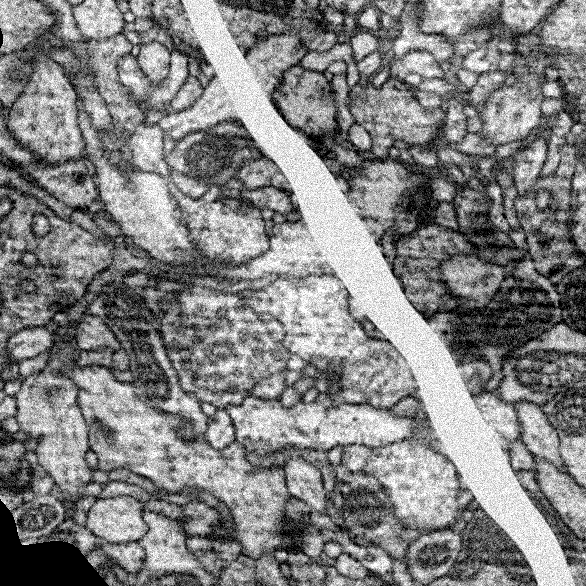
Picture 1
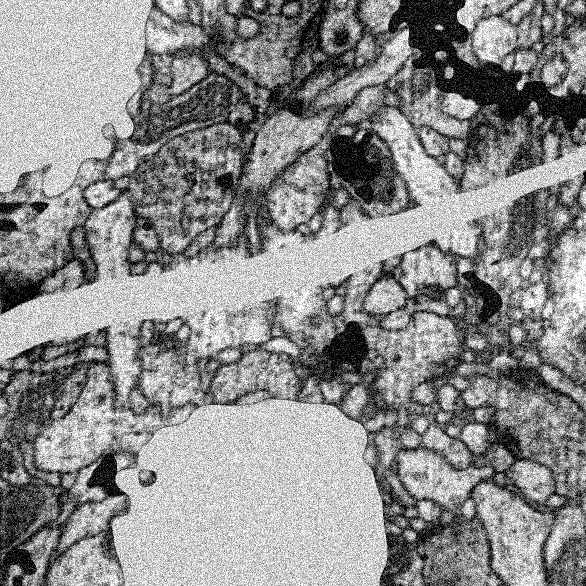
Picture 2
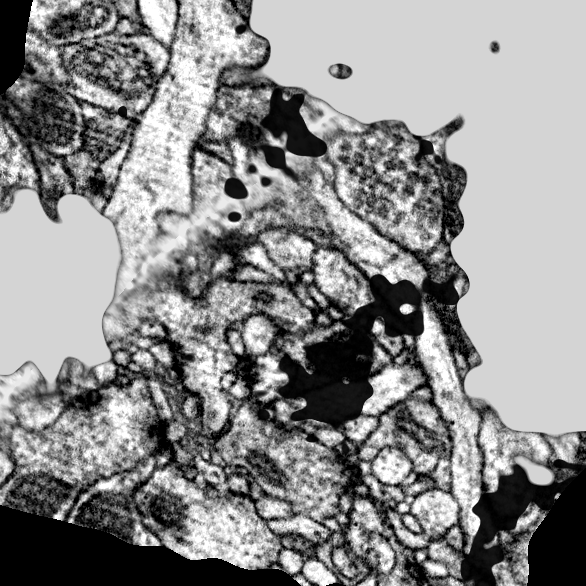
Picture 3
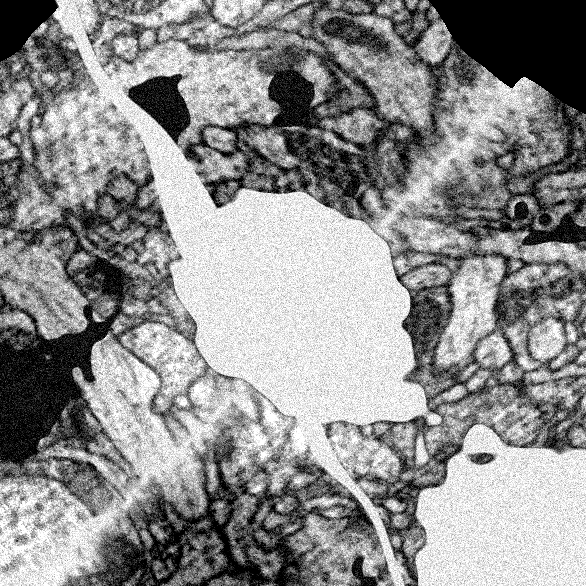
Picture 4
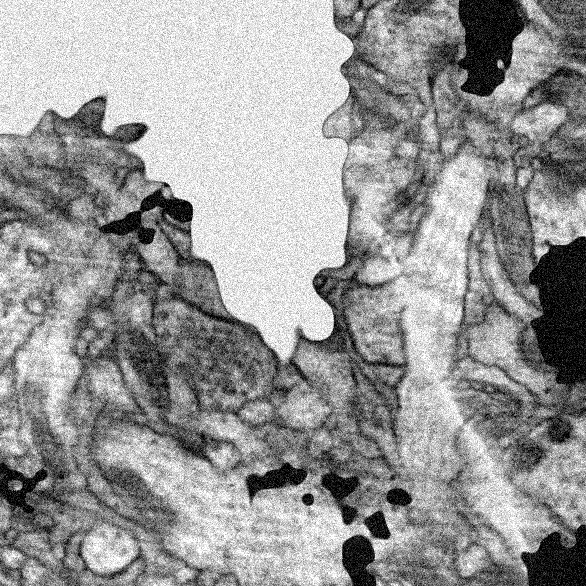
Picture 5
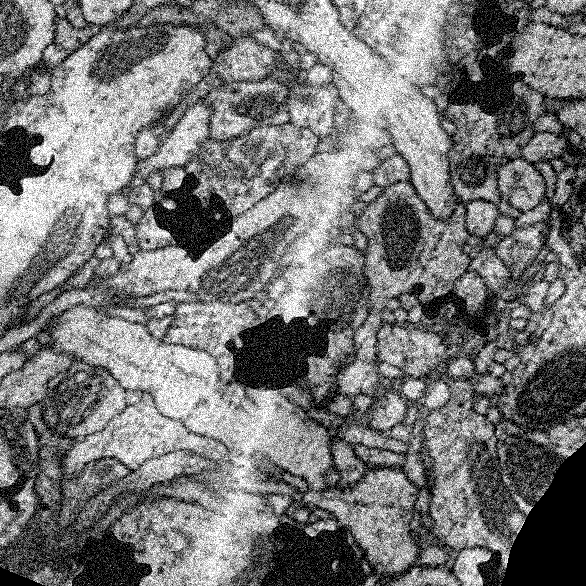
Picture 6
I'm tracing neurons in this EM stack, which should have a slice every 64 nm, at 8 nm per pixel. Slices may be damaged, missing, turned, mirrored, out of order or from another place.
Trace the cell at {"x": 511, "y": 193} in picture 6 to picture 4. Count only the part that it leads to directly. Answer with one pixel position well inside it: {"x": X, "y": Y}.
{"x": 546, "y": 339}

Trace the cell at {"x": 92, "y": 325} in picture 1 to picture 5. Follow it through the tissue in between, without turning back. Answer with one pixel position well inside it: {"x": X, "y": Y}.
{"x": 107, "y": 384}

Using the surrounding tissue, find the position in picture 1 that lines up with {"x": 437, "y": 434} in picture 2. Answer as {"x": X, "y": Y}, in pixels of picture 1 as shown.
{"x": 474, "y": 97}

